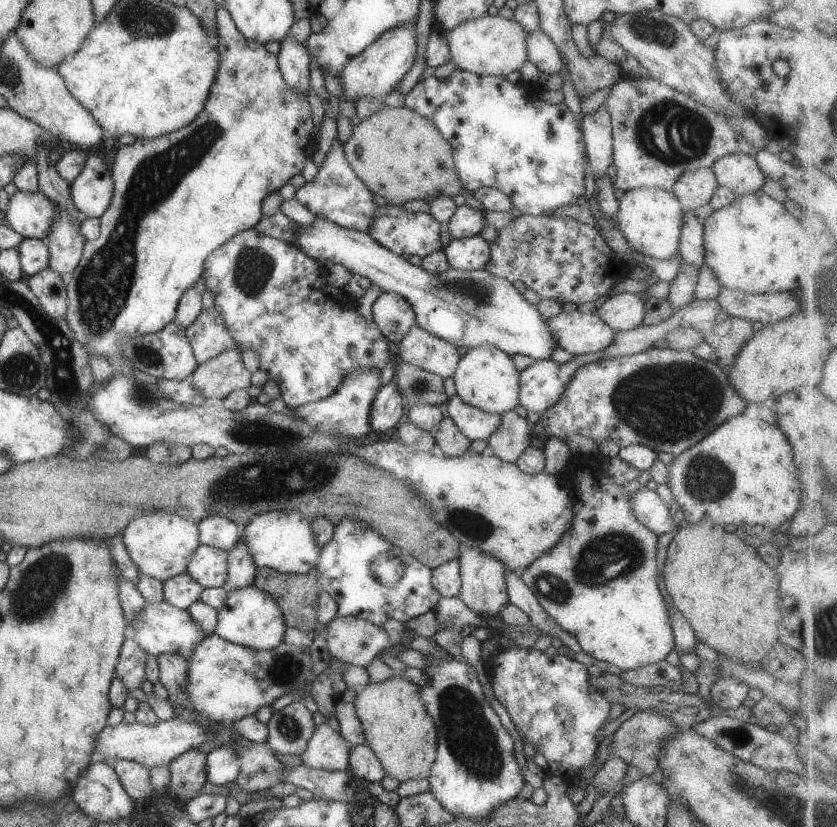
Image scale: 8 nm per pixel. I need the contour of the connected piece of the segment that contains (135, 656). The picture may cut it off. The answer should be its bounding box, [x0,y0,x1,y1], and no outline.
[115,635,147,691]

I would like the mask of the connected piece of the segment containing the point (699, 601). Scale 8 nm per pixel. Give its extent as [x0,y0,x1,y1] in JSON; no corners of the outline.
[662,521,778,664]

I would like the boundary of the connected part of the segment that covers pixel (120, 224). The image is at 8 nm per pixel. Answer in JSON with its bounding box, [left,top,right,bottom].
[64,5,317,376]

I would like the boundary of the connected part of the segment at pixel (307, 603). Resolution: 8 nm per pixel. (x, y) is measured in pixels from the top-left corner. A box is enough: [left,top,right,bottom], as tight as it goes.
[253,568,321,632]

